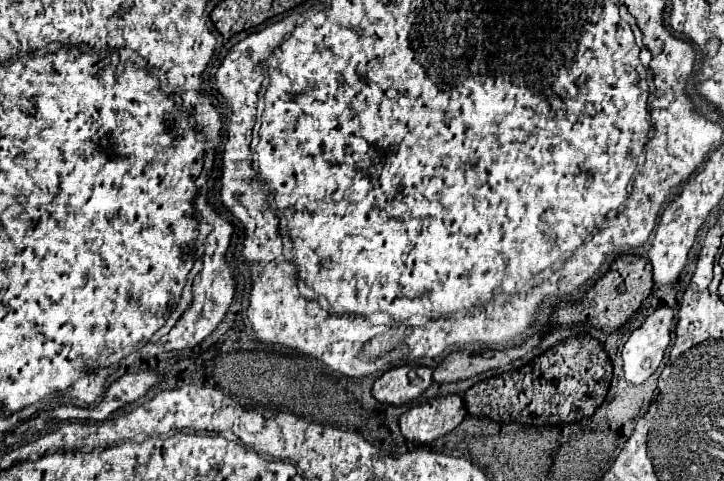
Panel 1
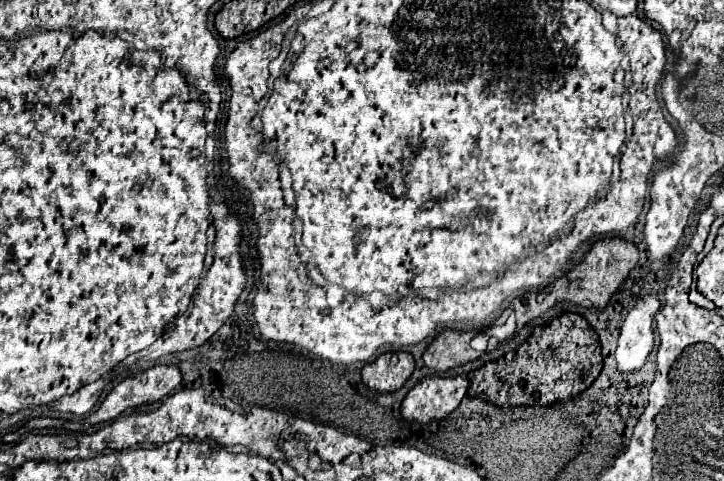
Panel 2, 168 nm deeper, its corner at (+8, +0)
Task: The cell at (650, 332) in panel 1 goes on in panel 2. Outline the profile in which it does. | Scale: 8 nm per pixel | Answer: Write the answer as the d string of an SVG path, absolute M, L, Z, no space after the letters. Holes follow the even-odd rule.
M646 295L628 311L620 327L620 341L616 349L616 361L620 371L636 371L648 359L654 345L652 319L658 309L658 297Z

